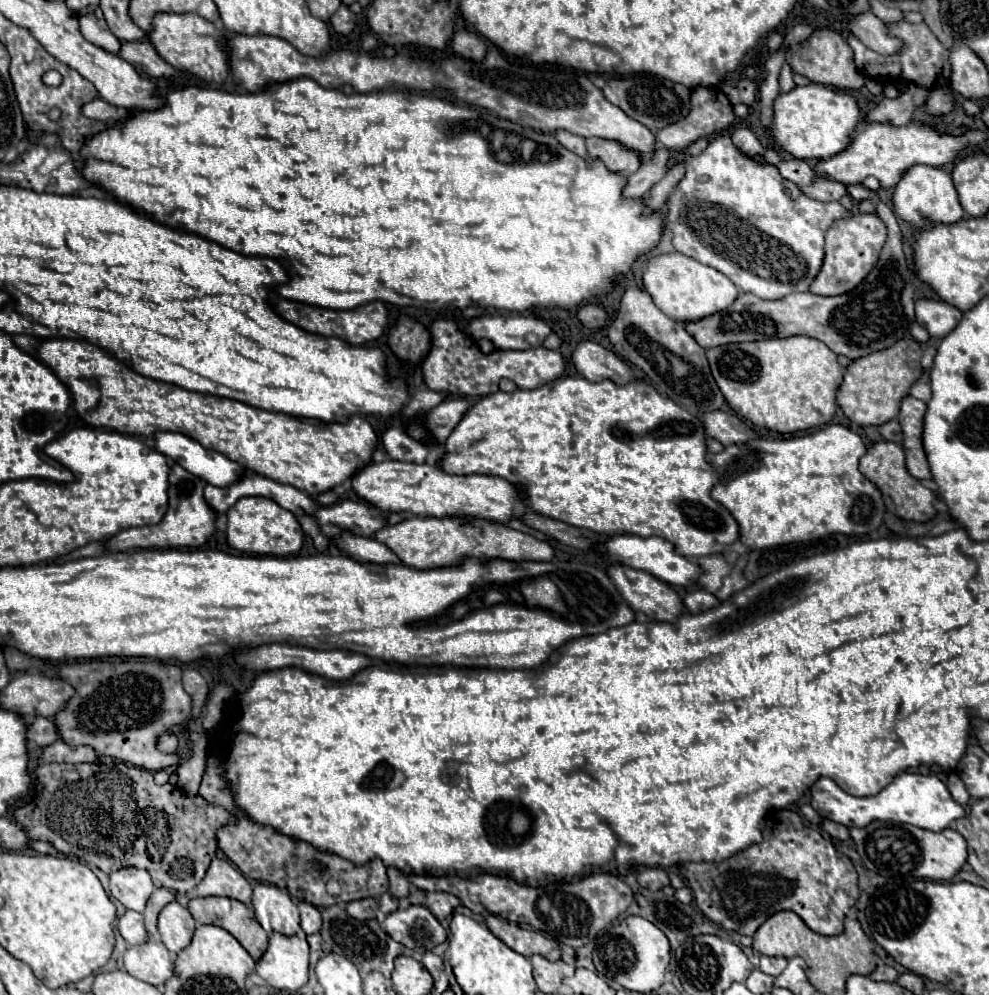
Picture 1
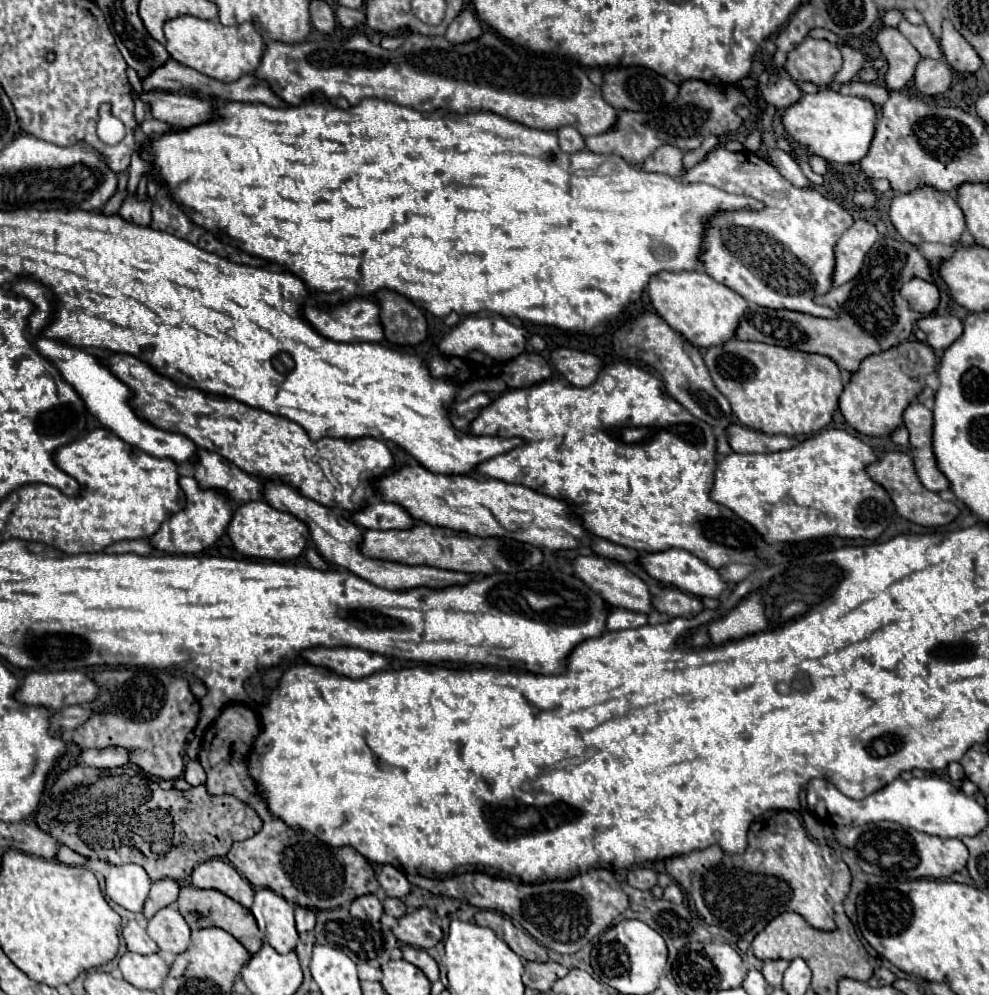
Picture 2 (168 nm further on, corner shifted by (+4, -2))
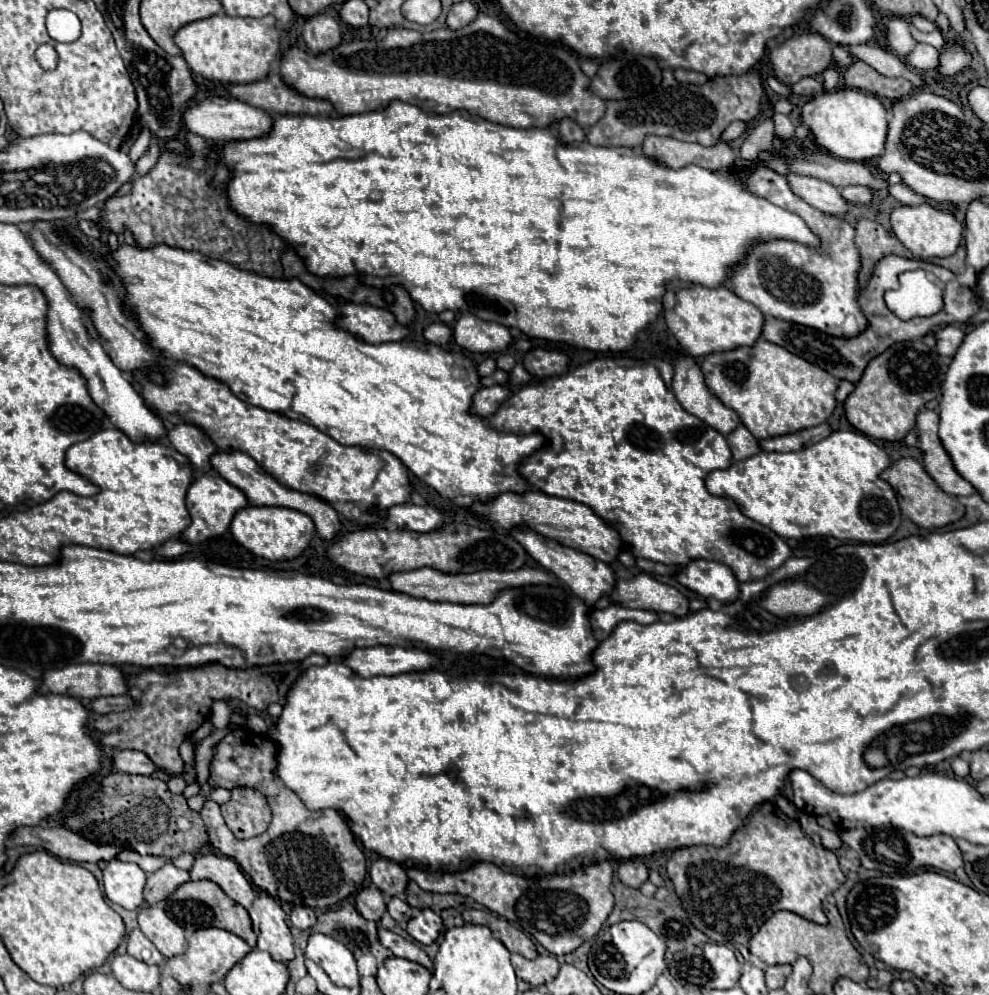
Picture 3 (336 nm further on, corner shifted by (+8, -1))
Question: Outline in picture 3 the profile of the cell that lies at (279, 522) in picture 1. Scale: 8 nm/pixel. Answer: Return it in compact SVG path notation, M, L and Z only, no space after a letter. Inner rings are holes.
M245 506L239 510L231 522L231 532L235 540L249 552L267 560L291 560L297 558L315 534L313 520L291 508L269 508L269 506Z

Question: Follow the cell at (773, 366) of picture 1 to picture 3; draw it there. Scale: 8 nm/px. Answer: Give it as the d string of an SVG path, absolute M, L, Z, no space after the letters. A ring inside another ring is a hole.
M759 338L753 346L705 356L701 370L711 394L715 394L727 408L735 410L745 428L759 440L819 426L827 422L837 404L837 378L763 338Z

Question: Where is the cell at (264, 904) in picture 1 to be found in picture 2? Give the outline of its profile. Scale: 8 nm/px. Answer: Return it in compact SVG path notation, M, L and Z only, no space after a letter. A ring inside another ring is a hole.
M259 889L255 892L250 911L257 921L259 929L269 943L279 953L289 953L295 949L299 935L293 919L293 905L273 893L271 889Z

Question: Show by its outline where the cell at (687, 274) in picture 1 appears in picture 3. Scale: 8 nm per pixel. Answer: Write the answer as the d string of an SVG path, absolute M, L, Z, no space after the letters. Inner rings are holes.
M671 282L667 284L663 308L663 316L667 320L669 330L675 334L681 348L693 358L755 344L755 340L761 336L765 320L765 316L751 302L745 302L727 286L709 290L695 284Z

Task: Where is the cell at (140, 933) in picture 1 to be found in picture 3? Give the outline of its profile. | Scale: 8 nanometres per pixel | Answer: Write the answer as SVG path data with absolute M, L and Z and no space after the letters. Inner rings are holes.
M137 928L127 936L127 952L137 958L143 960L147 964L161 964L163 962L163 954L155 948L155 944L145 938L145 934Z

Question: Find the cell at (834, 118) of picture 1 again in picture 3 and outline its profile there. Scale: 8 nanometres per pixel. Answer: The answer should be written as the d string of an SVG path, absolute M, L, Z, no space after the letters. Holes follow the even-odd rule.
M841 88L819 94L803 106L801 120L811 128L817 144L841 160L865 162L883 154L887 136L887 108L875 94L855 88Z

